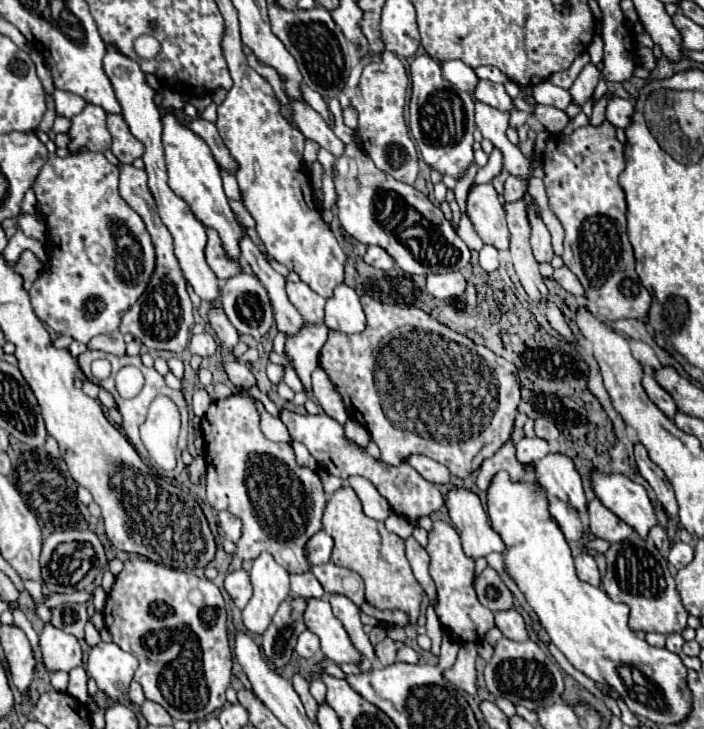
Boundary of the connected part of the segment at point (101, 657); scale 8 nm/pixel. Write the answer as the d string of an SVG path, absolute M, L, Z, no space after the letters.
M101 641L95 645L87 659L87 675L95 679L97 687L111 699L119 701L133 681L137 669L135 655L123 651L115 643Z

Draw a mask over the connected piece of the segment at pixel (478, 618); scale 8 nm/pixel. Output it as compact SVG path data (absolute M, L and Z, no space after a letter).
M433 521L433 529L429 531L429 543L425 547L427 555L431 557L431 577L437 587L437 607L435 613L441 625L453 633L457 643L479 643L493 623L493 613L485 609L475 595L473 579L475 579L475 559L467 557L461 549L461 539L457 531L445 521Z

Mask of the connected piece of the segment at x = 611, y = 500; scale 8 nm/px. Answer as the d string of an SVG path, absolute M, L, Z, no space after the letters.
M593 473L591 483L601 503L629 527L633 527L639 537L647 539L649 529L657 525L657 517L645 487L617 473Z

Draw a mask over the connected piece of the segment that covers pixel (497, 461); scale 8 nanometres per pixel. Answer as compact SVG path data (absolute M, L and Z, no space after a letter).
M505 443L493 457L483 461L479 475L477 475L477 487L481 491L487 491L493 477L499 471L507 471L511 475L511 481L525 481L525 477L527 477L525 467L515 459L515 447L511 443Z

